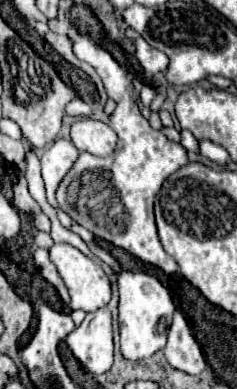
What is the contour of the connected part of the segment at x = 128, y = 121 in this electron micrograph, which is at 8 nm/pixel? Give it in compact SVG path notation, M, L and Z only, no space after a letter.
M74 32L72 40L78 58L84 58L98 70L108 96L118 102L116 110L110 114L110 126L118 134L118 146L114 154L106 158L80 154L78 164L74 164L58 184L56 202L74 222L84 226L98 238L118 248L124 248L142 262L158 266L166 274L174 274L178 270L178 264L172 256L164 252L158 240L154 222L154 198L162 188L164 180L172 172L188 164L186 150L180 144L170 142L162 132L154 130L140 114L133 76L129 72L108 52L104 52L104 48L100 48L92 38Z

